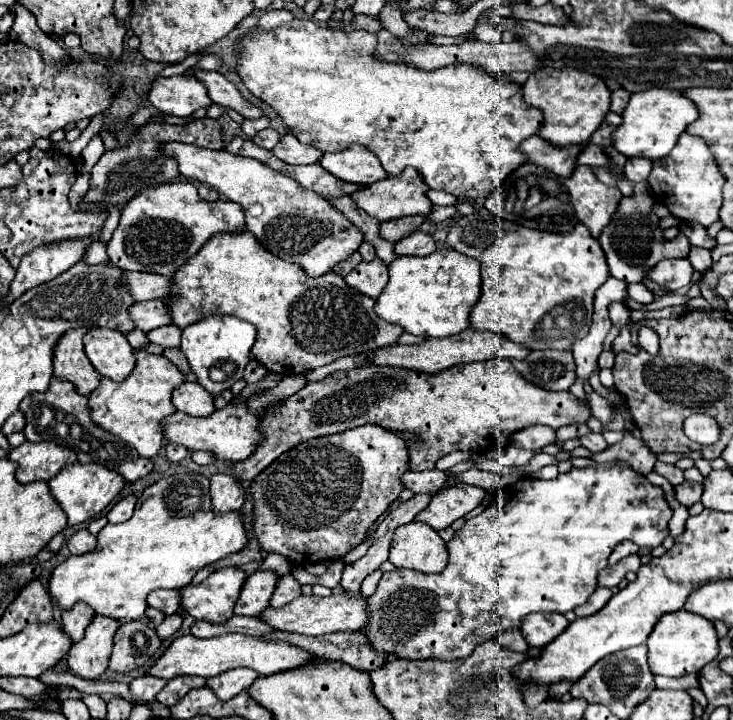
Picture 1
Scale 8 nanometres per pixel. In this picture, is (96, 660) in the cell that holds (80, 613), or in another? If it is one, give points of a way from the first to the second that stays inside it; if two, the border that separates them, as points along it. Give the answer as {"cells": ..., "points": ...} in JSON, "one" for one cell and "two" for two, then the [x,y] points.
{"cells":"two","points":[[74,644],[83,639],[84,634],[86,634],[86,628],[90,626],[96,614]]}

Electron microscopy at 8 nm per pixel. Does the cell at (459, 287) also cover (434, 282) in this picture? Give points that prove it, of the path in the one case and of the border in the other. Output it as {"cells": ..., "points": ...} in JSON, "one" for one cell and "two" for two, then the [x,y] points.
{"cells":"one","points":[[450,291]]}

